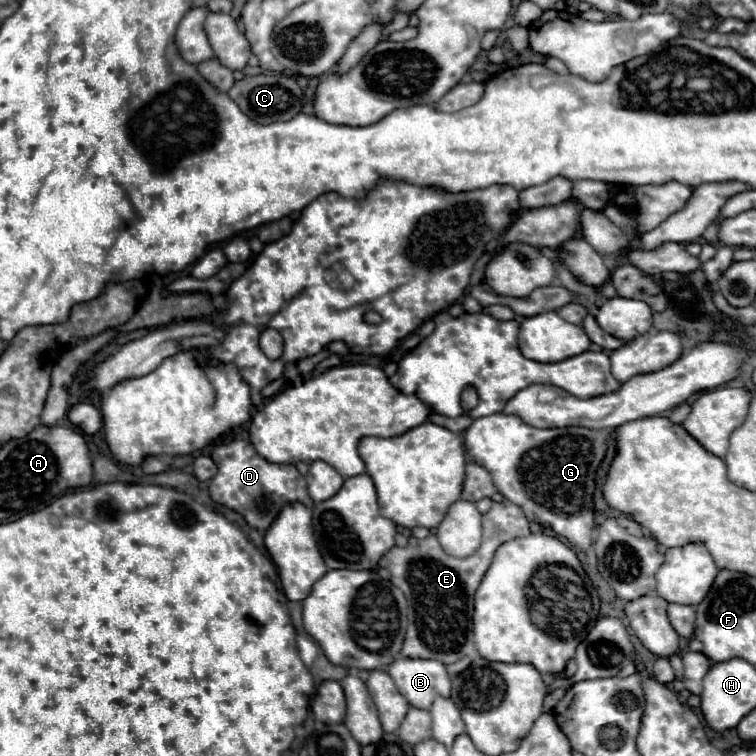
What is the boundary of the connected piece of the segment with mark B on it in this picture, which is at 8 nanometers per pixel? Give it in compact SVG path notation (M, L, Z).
M396 658L386 672L394 678L400 694L414 708L430 710L438 696L450 696L450 676L442 662Z

